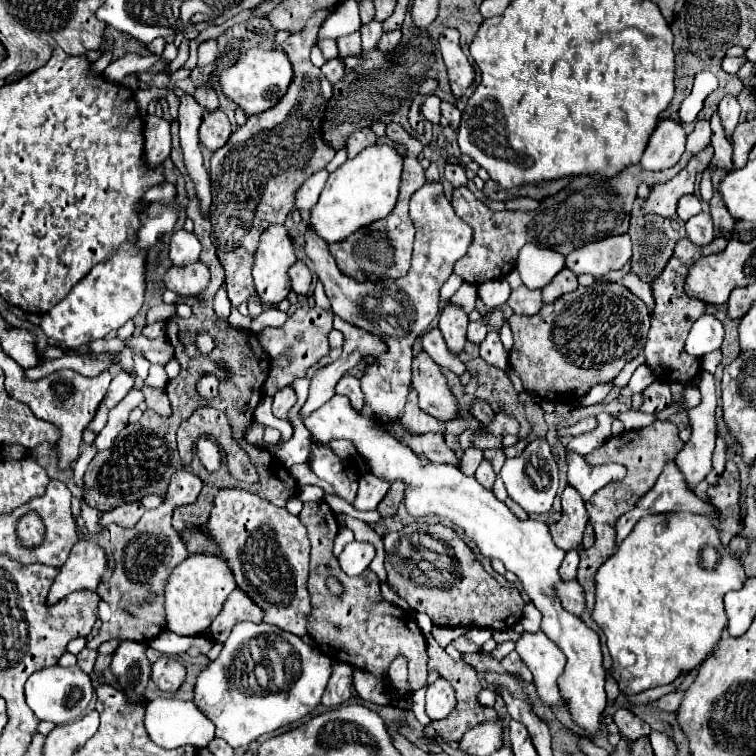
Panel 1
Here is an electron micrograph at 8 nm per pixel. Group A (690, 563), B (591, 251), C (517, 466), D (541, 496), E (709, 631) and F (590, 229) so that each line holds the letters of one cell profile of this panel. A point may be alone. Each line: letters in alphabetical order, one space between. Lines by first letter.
A E
B
C D
F

